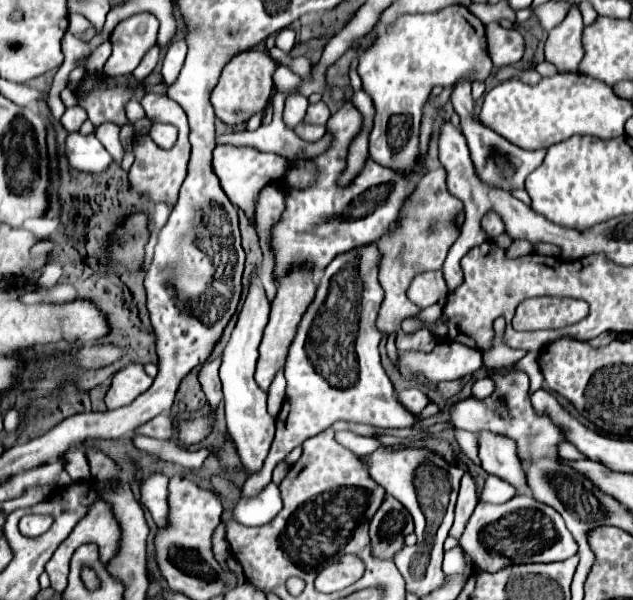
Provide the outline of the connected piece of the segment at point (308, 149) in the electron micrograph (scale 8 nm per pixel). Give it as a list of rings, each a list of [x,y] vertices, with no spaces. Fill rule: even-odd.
[[[277,92],[273,96],[273,106],[275,106],[275,118],[271,124],[267,126],[259,126],[259,130],[255,132],[247,132],[243,136],[243,130],[237,132],[229,132],[223,136],[217,136],[217,142],[231,142],[231,144],[249,144],[261,152],[277,152],[285,158],[293,160],[311,160],[315,158],[319,152],[323,152],[325,148],[331,144],[332,136],[328,132],[315,144],[309,144],[305,140],[301,140],[293,130],[289,130],[283,122],[281,122],[281,112],[283,112],[283,102],[289,94],[287,92]]]

